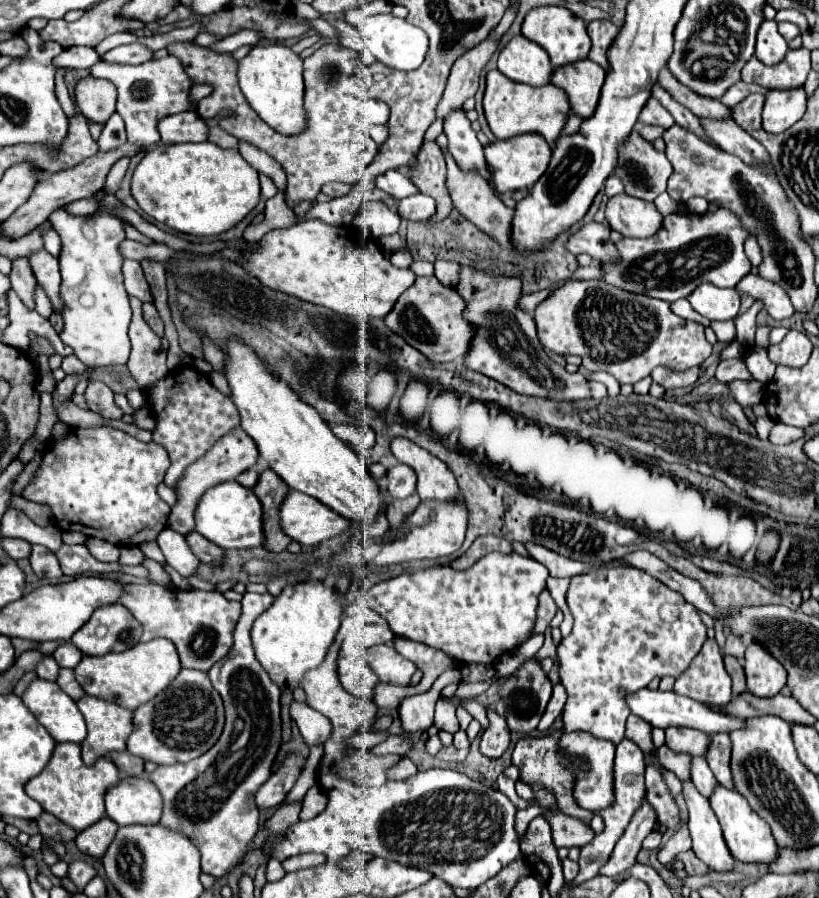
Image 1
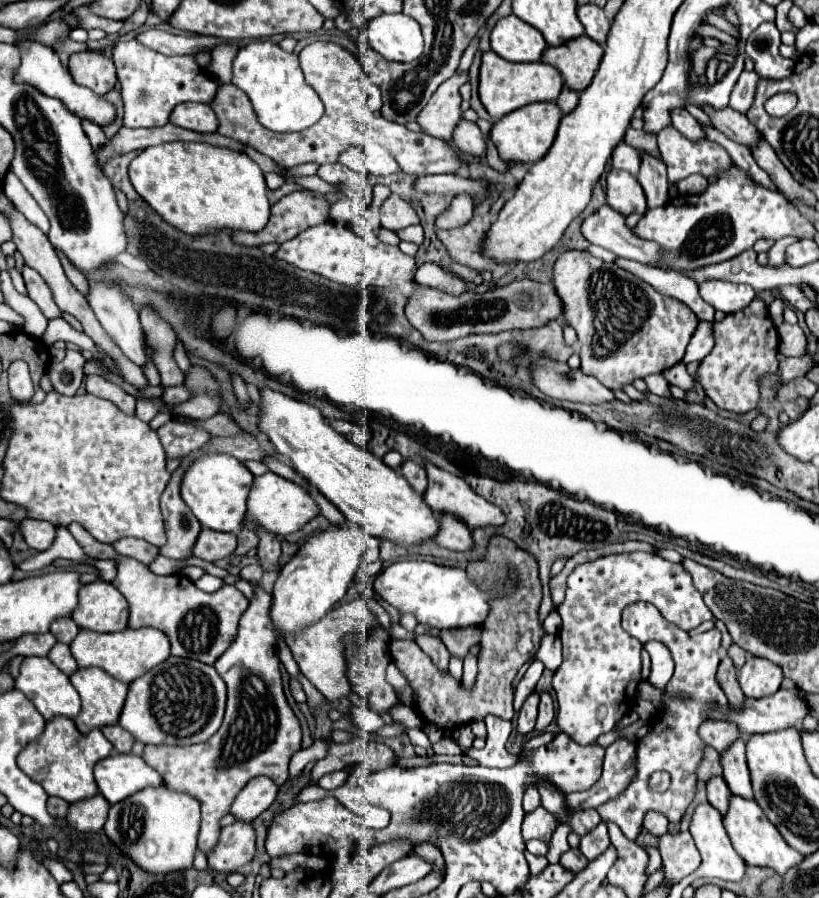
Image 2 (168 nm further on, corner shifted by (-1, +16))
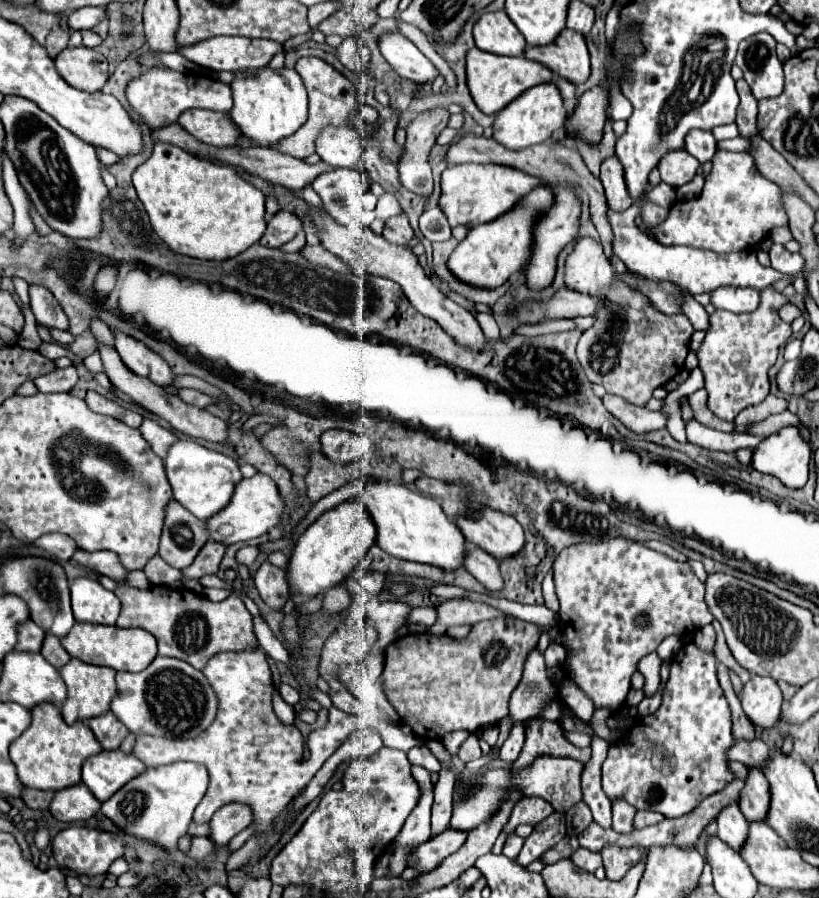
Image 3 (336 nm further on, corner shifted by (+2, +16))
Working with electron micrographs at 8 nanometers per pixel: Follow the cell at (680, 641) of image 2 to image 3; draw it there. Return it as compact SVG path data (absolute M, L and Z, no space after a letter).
M692 642L682 646L670 662L670 678L666 682L662 706L654 714L636 720L636 724L630 728L630 734L624 738L624 744L636 750L620 750L610 746L608 758L602 764L604 792L612 800L622 798L636 810L660 812L666 818L678 818L692 812L706 796L720 792L726 784L730 784L730 780L734 780L734 774L728 766L730 760L726 756L728 748L734 744L730 726L730 708L716 678L714 654L698 650Z

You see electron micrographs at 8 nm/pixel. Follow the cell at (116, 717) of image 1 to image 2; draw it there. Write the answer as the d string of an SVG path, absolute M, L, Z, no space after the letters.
M79 668L79 672L71 676L71 682L83 704L81 716L73 720L81 734L119 722L129 690L127 684L111 678L99 668Z

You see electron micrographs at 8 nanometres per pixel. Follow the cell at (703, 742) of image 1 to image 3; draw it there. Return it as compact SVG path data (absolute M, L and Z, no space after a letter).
M740 740L728 750L728 758L738 760L750 768L764 770L768 760L770 760L770 750L762 740L752 740L752 742Z

